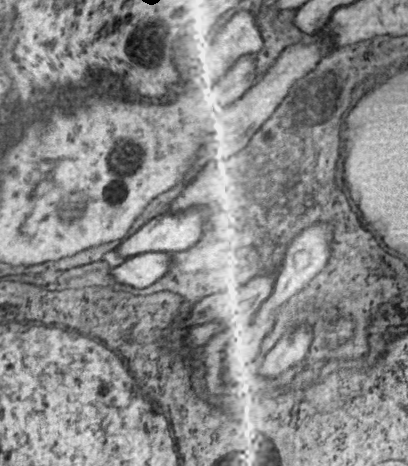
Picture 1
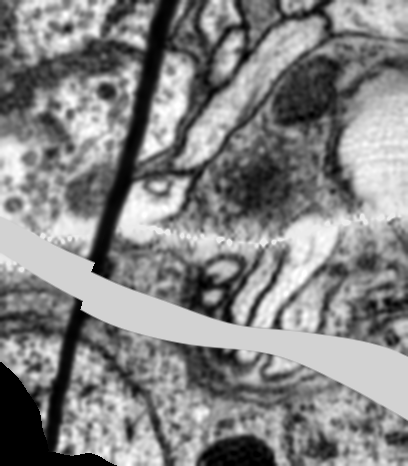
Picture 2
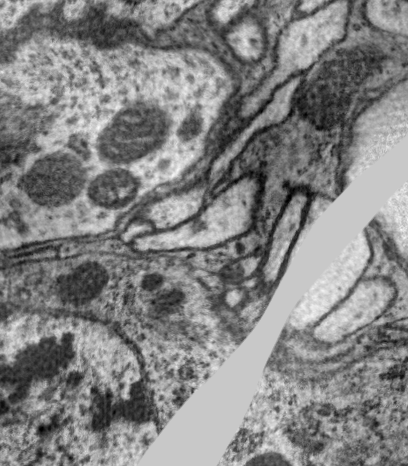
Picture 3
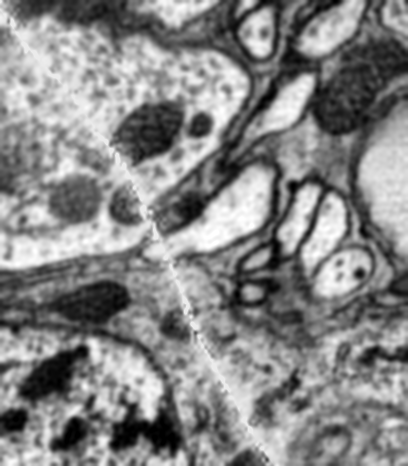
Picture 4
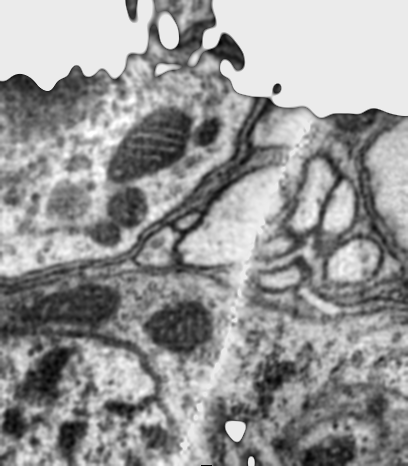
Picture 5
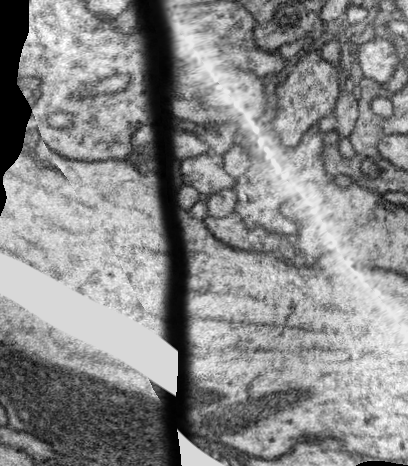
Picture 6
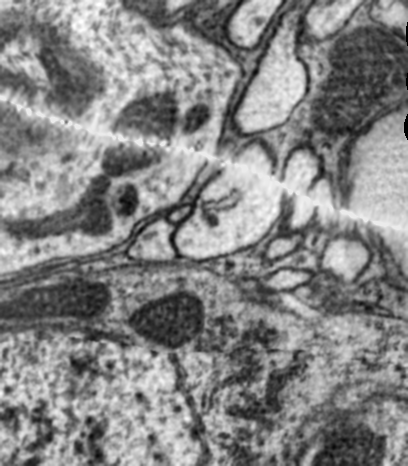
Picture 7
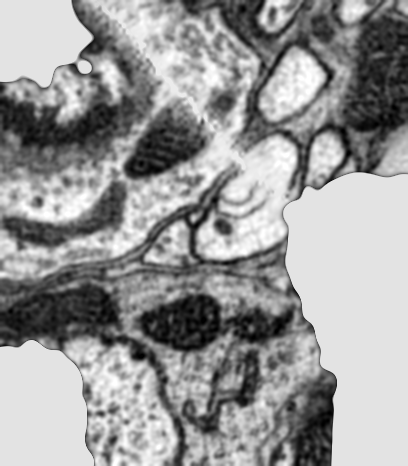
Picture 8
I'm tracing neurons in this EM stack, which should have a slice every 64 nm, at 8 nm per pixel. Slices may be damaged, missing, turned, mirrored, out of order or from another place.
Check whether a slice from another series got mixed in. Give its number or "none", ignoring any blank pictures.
6

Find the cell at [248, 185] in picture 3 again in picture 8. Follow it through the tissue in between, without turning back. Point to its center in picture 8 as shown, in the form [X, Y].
[271, 163]

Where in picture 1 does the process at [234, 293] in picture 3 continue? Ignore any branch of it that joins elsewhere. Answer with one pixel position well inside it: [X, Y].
[199, 336]

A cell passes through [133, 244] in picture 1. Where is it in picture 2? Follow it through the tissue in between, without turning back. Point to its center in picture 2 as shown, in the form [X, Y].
[139, 204]

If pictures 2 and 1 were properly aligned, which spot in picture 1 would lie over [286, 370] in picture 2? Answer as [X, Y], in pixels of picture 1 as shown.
[294, 352]

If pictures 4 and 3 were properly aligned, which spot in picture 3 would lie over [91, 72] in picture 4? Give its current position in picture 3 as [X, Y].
[86, 69]

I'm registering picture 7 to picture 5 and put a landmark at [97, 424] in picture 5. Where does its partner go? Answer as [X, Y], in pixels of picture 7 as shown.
[123, 418]

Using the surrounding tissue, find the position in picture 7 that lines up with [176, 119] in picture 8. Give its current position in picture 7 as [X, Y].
[145, 113]

